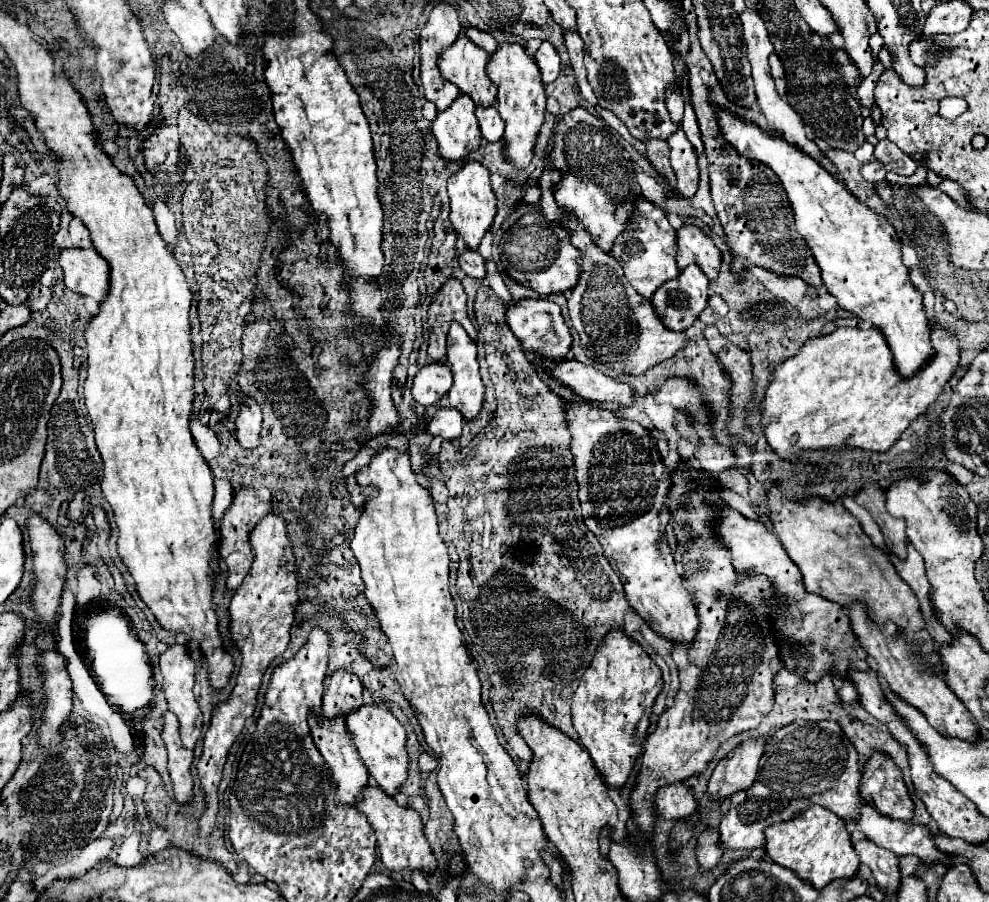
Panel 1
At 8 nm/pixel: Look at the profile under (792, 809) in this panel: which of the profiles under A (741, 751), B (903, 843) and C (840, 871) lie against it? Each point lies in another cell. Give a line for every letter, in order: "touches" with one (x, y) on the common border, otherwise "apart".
A: touches (756, 772)
B: touches (858, 812)
C: touches (800, 813)

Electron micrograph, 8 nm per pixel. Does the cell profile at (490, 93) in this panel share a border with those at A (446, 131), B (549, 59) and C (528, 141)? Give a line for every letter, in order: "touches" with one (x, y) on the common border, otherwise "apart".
A: touches (469, 98)
B: apart
C: touches (491, 80)

